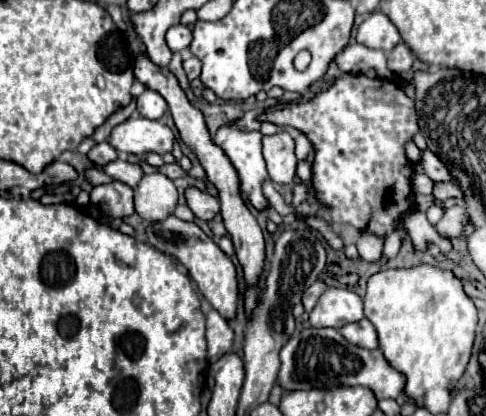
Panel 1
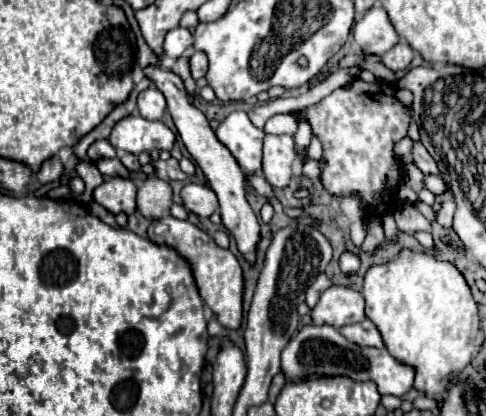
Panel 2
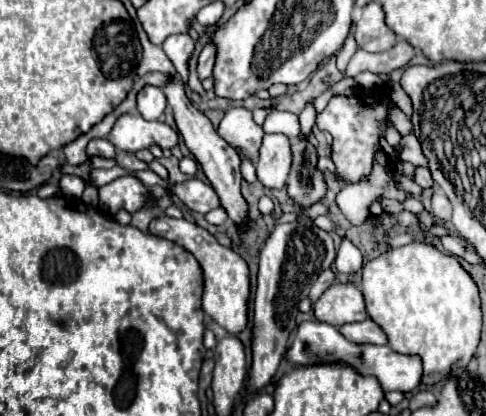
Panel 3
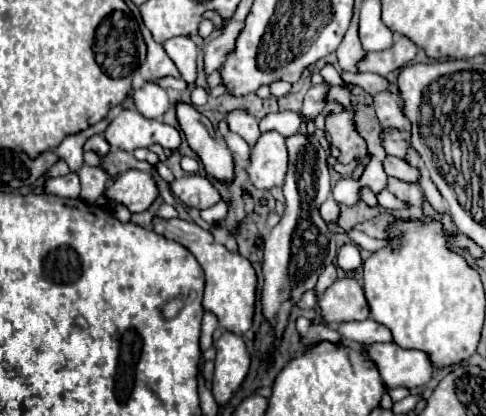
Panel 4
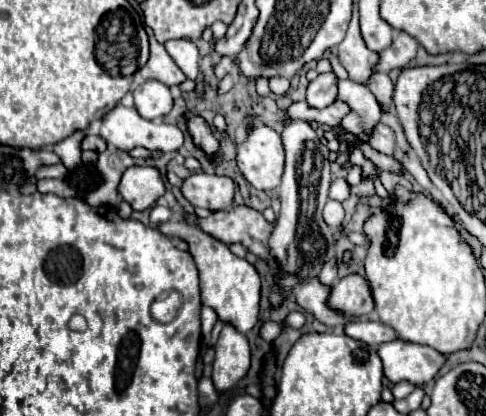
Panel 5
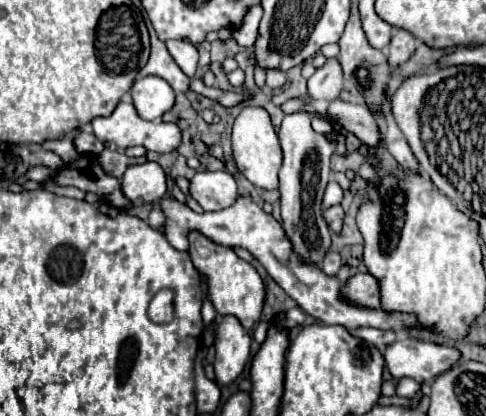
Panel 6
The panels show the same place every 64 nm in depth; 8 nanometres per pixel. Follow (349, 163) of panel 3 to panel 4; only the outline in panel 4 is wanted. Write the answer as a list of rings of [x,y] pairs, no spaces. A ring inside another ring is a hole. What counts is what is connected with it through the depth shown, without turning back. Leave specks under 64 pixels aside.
[[[350,110],[326,116],[326,132],[332,136],[334,146],[340,150],[340,162],[352,162],[354,158],[362,160],[366,156],[366,144],[354,130],[354,118]]]

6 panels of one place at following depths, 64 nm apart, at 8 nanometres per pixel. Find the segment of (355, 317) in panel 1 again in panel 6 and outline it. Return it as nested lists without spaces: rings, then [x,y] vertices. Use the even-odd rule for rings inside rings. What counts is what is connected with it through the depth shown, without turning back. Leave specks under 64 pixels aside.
[[[356,274],[344,284],[344,296],[366,308],[380,308],[380,286],[372,274]]]

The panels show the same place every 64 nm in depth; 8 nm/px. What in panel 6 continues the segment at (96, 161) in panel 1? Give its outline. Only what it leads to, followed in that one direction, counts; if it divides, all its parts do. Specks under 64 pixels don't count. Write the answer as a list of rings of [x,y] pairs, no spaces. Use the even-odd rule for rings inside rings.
[[[78,130],[74,134],[74,148],[80,152],[80,154],[100,154],[104,150],[104,144],[90,132],[82,132]]]

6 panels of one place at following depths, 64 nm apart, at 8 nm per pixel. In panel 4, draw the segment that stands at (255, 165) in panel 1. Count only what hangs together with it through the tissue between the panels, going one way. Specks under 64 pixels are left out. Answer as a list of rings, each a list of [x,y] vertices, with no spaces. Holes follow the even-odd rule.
[[[236,110],[236,112],[230,112],[226,116],[226,120],[228,120],[228,126],[232,132],[242,136],[250,146],[256,144],[258,136],[260,136],[260,128],[258,128],[258,120],[254,116],[250,116],[244,110]]]

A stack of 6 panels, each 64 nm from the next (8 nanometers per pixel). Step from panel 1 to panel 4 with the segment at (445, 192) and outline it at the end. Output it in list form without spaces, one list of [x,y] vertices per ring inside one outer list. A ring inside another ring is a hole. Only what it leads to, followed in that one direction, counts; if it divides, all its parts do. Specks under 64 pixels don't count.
[[[386,156],[384,158],[384,170],[388,176],[396,176],[400,180],[406,180],[406,182],[418,182],[420,178],[420,170],[410,166],[406,160],[402,158],[396,158],[396,156]]]

